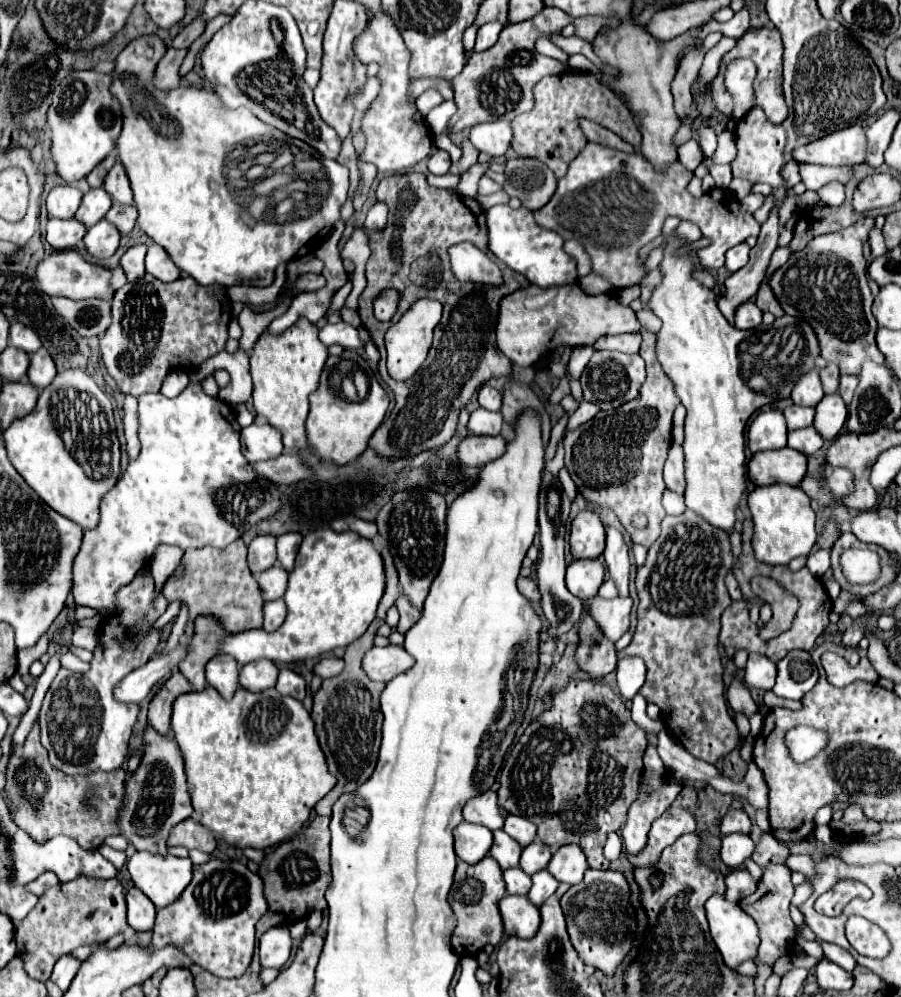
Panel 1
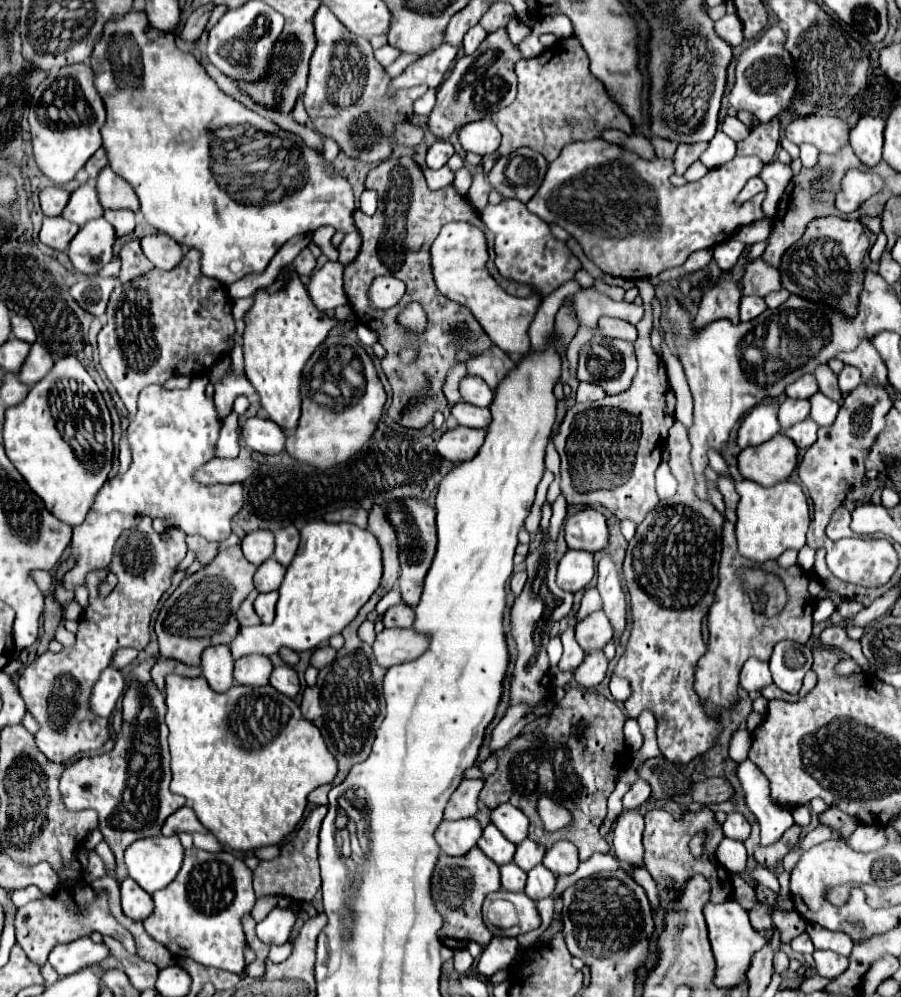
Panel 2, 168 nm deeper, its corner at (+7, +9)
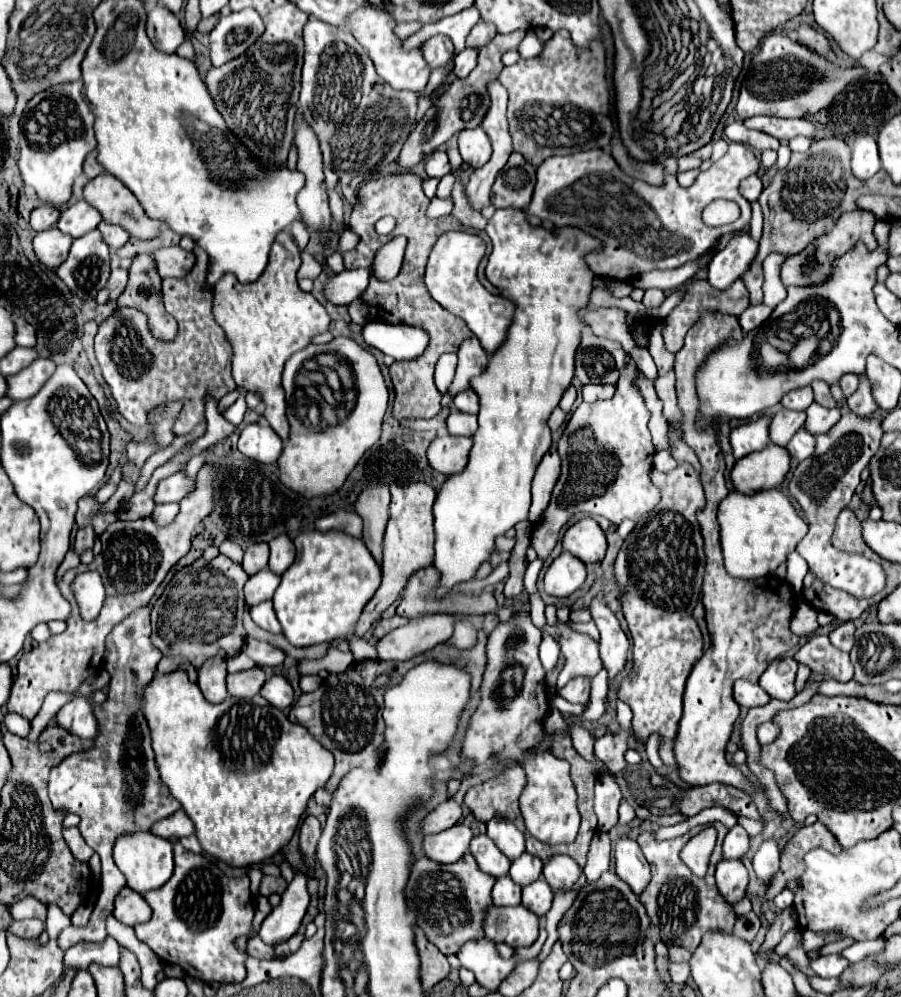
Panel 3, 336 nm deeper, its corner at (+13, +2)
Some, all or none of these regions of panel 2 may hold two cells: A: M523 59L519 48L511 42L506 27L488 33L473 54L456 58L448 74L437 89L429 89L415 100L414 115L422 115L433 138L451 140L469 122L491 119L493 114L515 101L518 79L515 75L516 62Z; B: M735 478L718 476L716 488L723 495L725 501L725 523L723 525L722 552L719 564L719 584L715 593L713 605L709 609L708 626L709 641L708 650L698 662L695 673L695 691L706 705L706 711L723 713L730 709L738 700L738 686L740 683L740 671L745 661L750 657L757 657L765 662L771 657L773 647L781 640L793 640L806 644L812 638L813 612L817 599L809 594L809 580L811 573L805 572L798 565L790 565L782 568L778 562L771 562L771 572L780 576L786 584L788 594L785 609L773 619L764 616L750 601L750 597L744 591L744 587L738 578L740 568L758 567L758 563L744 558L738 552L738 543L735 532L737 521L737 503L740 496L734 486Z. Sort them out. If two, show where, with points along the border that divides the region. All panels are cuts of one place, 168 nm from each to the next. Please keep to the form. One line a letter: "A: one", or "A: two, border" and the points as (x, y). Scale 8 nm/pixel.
A: two, border (436, 89), (435, 103), (426, 118)
B: one

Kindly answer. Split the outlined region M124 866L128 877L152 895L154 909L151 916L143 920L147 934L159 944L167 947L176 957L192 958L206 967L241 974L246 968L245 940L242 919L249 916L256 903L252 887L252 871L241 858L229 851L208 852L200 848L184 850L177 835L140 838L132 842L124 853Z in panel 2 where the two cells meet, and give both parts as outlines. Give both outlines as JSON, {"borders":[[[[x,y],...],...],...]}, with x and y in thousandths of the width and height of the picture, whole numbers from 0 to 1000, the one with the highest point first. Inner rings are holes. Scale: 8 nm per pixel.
{"borders":[[[[196,838],[155,841],[147,845],[138,856],[138,869],[142,880],[153,885],[154,889],[166,898],[174,895],[174,893],[183,891],[189,885],[194,883],[203,863],[204,852]]],[[[222,851],[204,853],[204,863],[196,880],[186,889],[169,897],[171,912],[168,919],[159,923],[163,937],[176,947],[185,950],[195,960],[213,961],[229,970],[267,977],[273,971],[271,954],[272,943],[269,922],[276,919],[284,906],[280,890],[280,874],[267,861],[254,854],[231,855]]]]}

